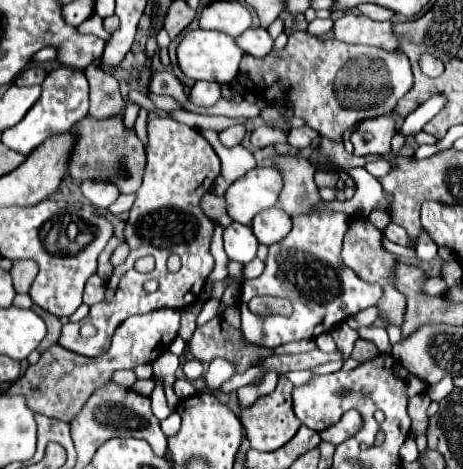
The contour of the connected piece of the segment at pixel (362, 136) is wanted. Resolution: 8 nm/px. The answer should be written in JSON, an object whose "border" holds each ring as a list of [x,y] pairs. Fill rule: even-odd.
{"border":[[[393,111],[363,119],[351,133],[355,155],[385,155],[391,151],[391,137],[397,133]]]}

